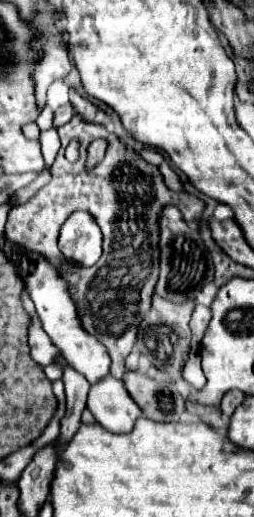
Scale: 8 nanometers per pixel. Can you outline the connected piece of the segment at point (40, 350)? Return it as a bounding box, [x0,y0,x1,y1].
[21,286,59,365]

